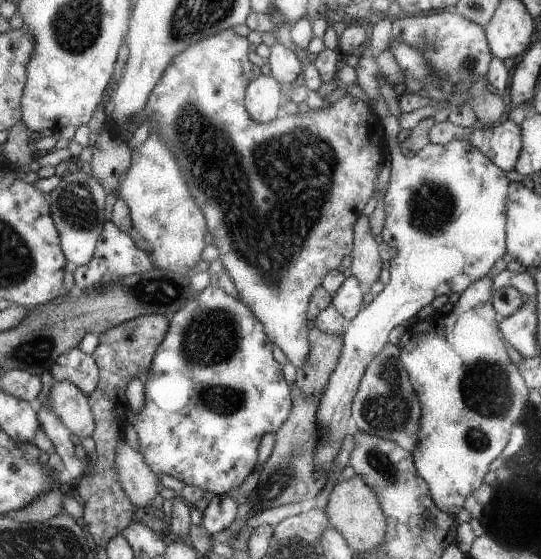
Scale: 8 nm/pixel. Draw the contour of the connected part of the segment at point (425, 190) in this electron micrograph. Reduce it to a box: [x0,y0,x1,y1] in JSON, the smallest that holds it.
[313,115,508,476]

